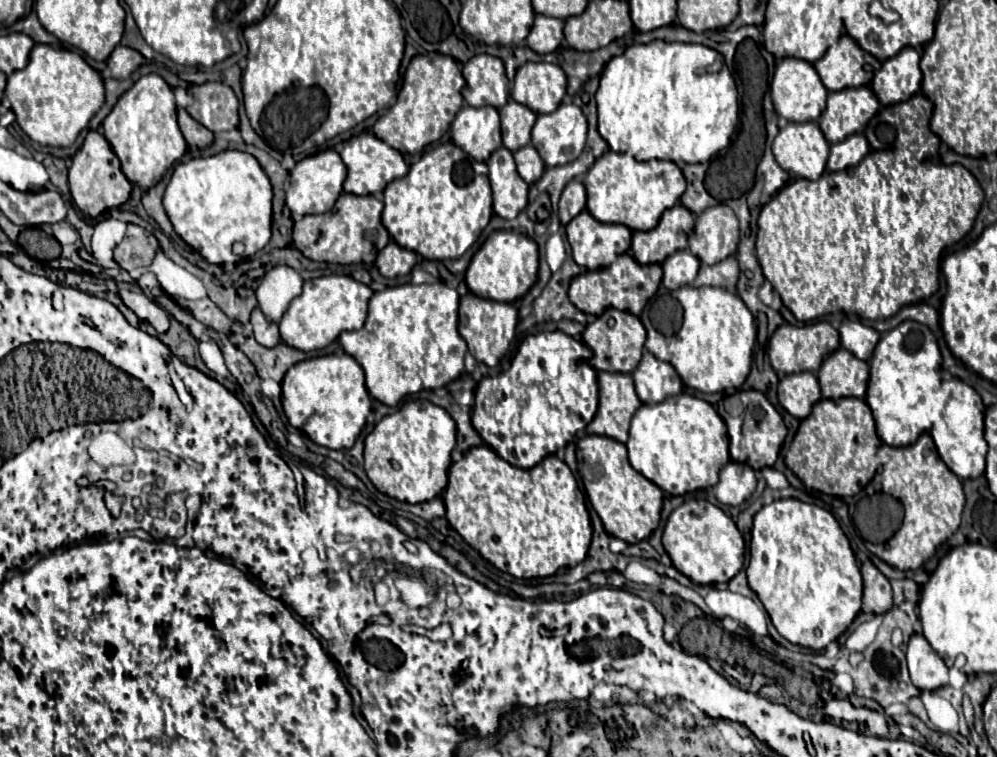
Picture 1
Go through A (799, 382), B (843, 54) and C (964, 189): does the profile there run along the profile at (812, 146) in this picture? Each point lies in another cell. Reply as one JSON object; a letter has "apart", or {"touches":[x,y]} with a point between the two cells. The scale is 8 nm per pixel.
{"A":"apart","B":"apart","C":{"touches":[809,179]}}

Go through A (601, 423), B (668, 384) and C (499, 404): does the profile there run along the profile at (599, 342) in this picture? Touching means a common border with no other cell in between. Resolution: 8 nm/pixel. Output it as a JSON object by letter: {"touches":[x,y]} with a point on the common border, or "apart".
{"A":{"touches":[614,371]},"B":{"touches":[639,361]},"C":{"touches":[590,356]}}

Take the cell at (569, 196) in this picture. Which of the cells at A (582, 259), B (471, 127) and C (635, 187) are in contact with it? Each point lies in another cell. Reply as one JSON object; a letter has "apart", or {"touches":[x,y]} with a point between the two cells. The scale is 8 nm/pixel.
{"A":{"touches":[574,217]},"B":"apart","C":{"touches":[585,193]}}

